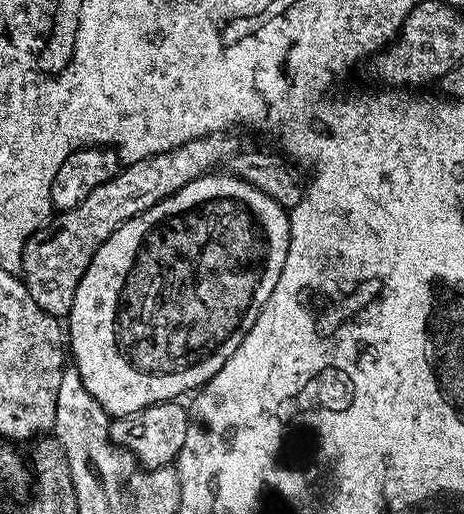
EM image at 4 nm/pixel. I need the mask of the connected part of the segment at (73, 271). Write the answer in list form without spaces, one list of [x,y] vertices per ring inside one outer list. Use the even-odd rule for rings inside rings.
[[[233,133],[205,134],[203,138],[190,140],[175,150],[160,152],[151,158],[129,163],[108,184],[100,184],[76,208],[61,211],[58,218],[51,217],[42,229],[26,241],[22,253],[20,277],[25,282],[32,300],[52,317],[65,319],[72,312],[72,300],[76,300],[76,288],[92,264],[92,256],[116,232],[116,228],[143,214],[162,198],[172,196],[184,184],[202,178],[236,153],[240,145]],[[218,165],[218,166],[216,166]]]

